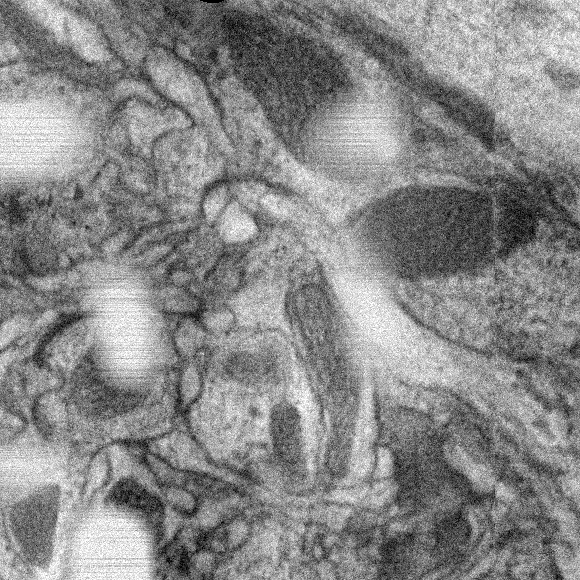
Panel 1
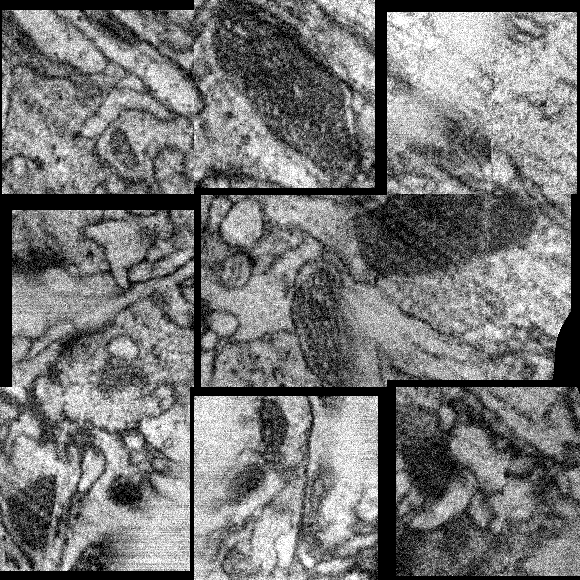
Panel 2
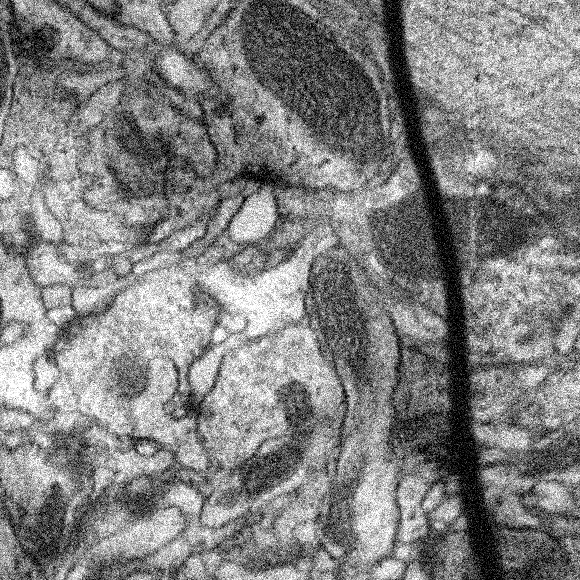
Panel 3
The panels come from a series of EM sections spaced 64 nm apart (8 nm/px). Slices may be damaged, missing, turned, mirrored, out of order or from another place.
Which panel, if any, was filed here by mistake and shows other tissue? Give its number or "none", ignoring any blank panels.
none

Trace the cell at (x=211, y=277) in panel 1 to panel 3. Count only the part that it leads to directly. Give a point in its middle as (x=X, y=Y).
(x=253, y=260)

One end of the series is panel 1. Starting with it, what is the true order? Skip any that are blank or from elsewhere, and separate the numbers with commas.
1, 2, 3

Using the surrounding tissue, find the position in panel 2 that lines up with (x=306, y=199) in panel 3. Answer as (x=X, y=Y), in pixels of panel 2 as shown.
(x=292, y=204)

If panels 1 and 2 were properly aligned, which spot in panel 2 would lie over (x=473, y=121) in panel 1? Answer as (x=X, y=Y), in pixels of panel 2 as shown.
(x=470, y=133)

